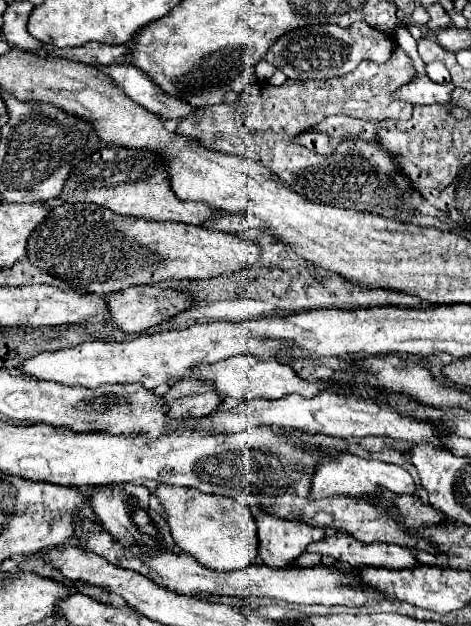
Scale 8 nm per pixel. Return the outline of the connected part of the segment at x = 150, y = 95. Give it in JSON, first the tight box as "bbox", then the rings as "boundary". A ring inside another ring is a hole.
{"bbox":[95,65,193,119],"boundary":[[[95,65],[101,73],[105,73],[119,89],[123,89],[123,93],[127,97],[131,97],[135,103],[139,103],[141,107],[145,107],[147,111],[161,115],[161,119],[181,119],[189,113],[193,113],[193,107],[189,107],[187,103],[163,93],[153,81],[151,77],[137,69],[135,65]]]}

